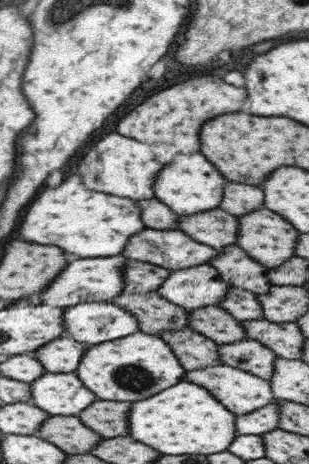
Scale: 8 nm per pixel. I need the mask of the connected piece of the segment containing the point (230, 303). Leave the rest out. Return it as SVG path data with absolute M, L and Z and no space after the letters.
M228 285L228 291L224 299L217 304L219 308L226 310L235 320L263 319L261 305L258 303L255 293Z

